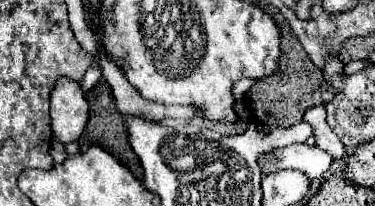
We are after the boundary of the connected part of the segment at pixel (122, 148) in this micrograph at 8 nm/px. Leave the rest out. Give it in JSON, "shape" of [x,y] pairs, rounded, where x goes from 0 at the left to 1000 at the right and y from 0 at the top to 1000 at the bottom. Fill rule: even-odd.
{"shape":[[[269,388],[264,417],[248,427],[248,437],[237,437],[227,466],[232,466],[232,495],[237,495],[237,592],[232,592],[227,631],[221,631],[221,660],[211,670],[211,699],[216,699],[216,709],[221,709],[221,699],[227,699],[227,709],[237,709],[237,699],[264,699],[264,709],[285,718],[291,748],[301,748],[307,767],[317,767],[323,796],[339,806],[339,816],[365,854],[365,874],[376,874],[381,825],[376,825],[371,767],[365,767],[365,757],[355,748],[355,728],[349,728],[344,650],[339,650],[328,563],[323,563],[323,544],[317,544],[312,515],[307,515],[307,476],[301,476],[301,456],[296,456],[291,408],[285,408],[280,388]]]}

